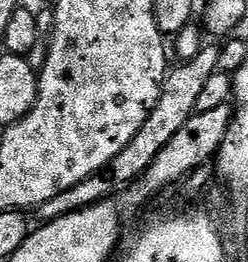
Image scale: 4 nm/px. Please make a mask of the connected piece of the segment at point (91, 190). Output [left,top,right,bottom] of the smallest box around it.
[35,44,221,222]

